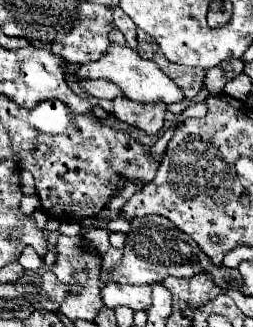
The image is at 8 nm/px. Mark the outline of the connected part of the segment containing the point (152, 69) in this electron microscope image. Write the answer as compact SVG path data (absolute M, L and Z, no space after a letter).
M111 45L109 51L105 53L105 57L101 57L101 61L81 65L75 71L75 77L79 81L83 81L83 79L109 79L109 81L117 83L123 89L123 93L133 101L145 101L145 103L157 103L157 101L181 103L183 101L183 91L153 61L145 61L139 57L137 51L133 51L129 47L121 47L121 45Z

